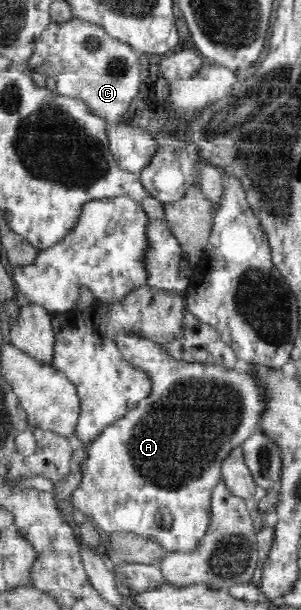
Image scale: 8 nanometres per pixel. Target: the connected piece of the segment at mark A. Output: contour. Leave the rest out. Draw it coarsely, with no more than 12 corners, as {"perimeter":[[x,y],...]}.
{"perimeter":[[114,340],[147,399],[87,444],[75,509],[193,553],[254,377]]}

